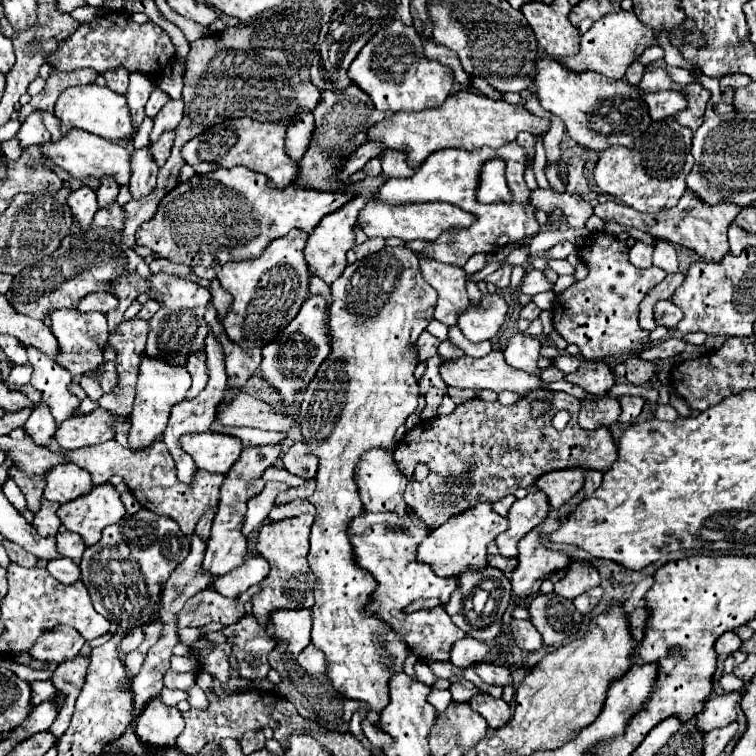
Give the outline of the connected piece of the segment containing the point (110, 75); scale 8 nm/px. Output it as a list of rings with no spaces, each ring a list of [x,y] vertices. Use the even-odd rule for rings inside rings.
[[[118,68],[114,72],[106,72],[104,78],[106,78],[106,86],[112,92],[126,96],[126,92],[128,92],[128,72],[124,68]]]

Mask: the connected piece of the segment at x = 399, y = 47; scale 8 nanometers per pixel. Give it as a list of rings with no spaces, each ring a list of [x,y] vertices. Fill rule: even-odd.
[[[398,20],[382,26],[370,36],[366,46],[358,52],[348,68],[348,78],[352,80],[352,84],[362,88],[362,92],[370,96],[376,110],[418,112],[444,104],[450,94],[450,88],[454,84],[452,70],[436,60],[428,60],[424,56],[418,58],[418,34],[414,32],[414,26],[406,26]],[[404,32],[412,32],[412,36],[406,34],[404,38]]]

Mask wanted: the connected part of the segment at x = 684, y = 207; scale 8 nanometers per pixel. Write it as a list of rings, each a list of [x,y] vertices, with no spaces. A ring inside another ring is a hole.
[[[686,190],[686,194],[680,198],[680,202],[674,208],[666,208],[666,210],[656,212],[656,214],[640,214],[640,212],[628,208],[628,206],[616,204],[614,200],[608,200],[604,204],[594,206],[594,214],[600,216],[604,222],[618,222],[622,226],[638,228],[646,234],[652,234],[656,240],[680,244],[680,246],[694,250],[698,256],[712,260],[712,262],[720,262],[728,254],[730,248],[728,248],[726,232],[728,232],[728,226],[738,216],[738,212],[740,212],[740,208],[736,204],[708,206],[696,194],[692,194],[690,190]]]

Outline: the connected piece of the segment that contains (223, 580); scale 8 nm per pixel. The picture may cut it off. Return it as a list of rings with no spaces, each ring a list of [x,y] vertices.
[[[250,556],[240,568],[234,568],[232,572],[212,580],[212,588],[222,596],[238,596],[250,586],[260,584],[268,576],[268,572],[270,566],[262,556]]]

